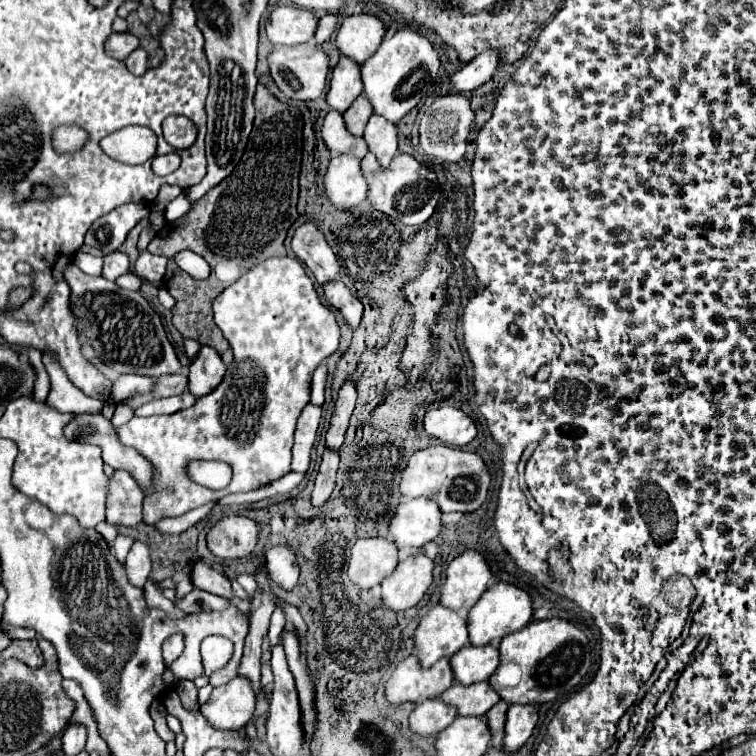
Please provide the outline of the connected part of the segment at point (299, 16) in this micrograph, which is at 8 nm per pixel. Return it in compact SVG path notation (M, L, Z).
M276 7L266 23L268 39L274 45L300 45L312 39L316 31L316 15L300 7Z

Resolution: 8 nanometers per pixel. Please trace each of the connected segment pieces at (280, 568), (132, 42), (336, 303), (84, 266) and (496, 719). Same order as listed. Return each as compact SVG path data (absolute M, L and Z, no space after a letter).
M270 547L266 553L266 567L270 579L282 589L292 591L298 581L298 563L294 553L288 547Z
M112 33L108 37L108 41L104 43L106 53L112 55L114 59L120 59L120 61L126 59L138 45L140 45L140 41L130 33Z
M342 281L326 283L322 289L326 303L344 317L344 321L352 327L352 331L356 331L362 319L362 303L350 293L350 289Z
M78 253L76 261L74 261L84 273L90 275L100 275L102 273L102 257L94 257L90 253Z
M498 701L492 707L492 711L486 713L488 729L490 729L490 735L492 735L492 747L500 747L500 743L502 743L502 737L504 737L504 715L506 715L508 707L510 707L508 703Z

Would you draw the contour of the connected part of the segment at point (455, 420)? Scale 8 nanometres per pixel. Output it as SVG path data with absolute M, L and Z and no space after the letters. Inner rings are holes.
M454 407L432 409L424 415L424 431L452 447L464 447L476 437L474 421Z

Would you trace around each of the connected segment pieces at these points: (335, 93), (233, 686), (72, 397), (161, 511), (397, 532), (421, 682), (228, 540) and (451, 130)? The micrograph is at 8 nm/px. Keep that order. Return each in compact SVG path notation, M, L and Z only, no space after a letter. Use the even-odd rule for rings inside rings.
M342 55L338 65L332 71L330 89L326 93L326 103L330 105L330 109L344 113L360 93L362 93L360 67L358 63L352 63L352 59Z
M234 677L230 683L212 691L210 699L200 705L200 713L208 725L218 731L238 731L252 717L254 705L256 699L250 683L242 677Z
M50 353L42 355L42 361L46 365L46 371L50 375L50 393L48 393L48 403L52 403L56 409L70 409L72 413L88 413L88 415L98 415L102 413L104 403L98 399L92 399L84 395L62 371L62 367L56 363L56 359Z
M290 255L270 257L244 273L236 283L226 287L214 299L214 321L234 351L234 365L226 369L222 383L212 393L198 397L196 403L184 411L156 417L132 417L126 425L116 427L120 443L134 447L140 455L154 461L156 467L154 493L144 499L144 523L148 525L162 517L184 515L210 501L218 501L228 493L260 489L288 475L296 421L302 409L310 403L312 373L338 349L340 339L336 317L320 303L304 265ZM192 459L218 459L228 463L232 467L230 485L220 491L212 491L192 483L184 471L186 463Z
M418 497L402 501L390 517L390 523L396 525L388 525L388 533L398 549L422 547L442 531L440 515L432 499Z
M406 657L392 673L392 677L386 681L386 699L394 705L398 703L420 703L424 699L440 697L450 685L452 685L452 669L448 667L448 659L440 659L440 663L434 663L432 669L420 671L420 665L416 663L416 657Z
M230 515L220 519L206 535L208 549L222 559L246 557L254 551L258 543L258 525L240 515Z
M444 95L438 97L422 115L420 119L420 147L426 155L458 163L466 153L466 139L470 135L474 113L470 109L470 101L464 95Z

